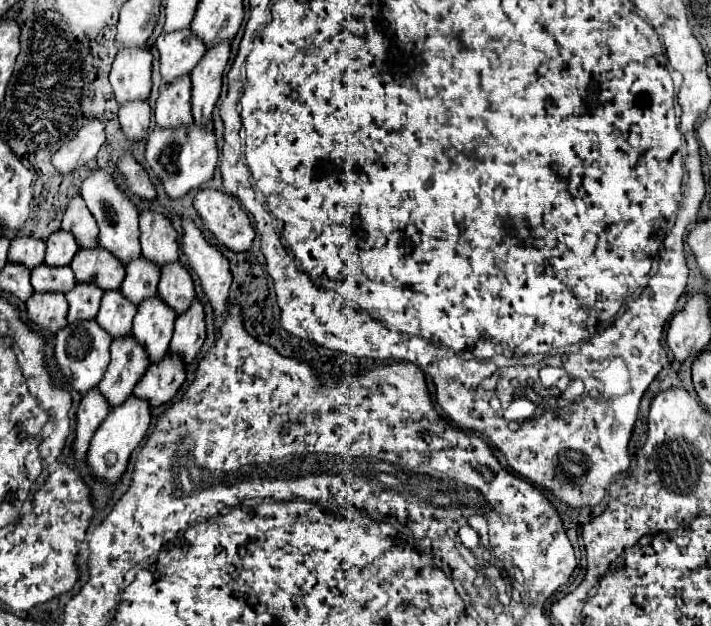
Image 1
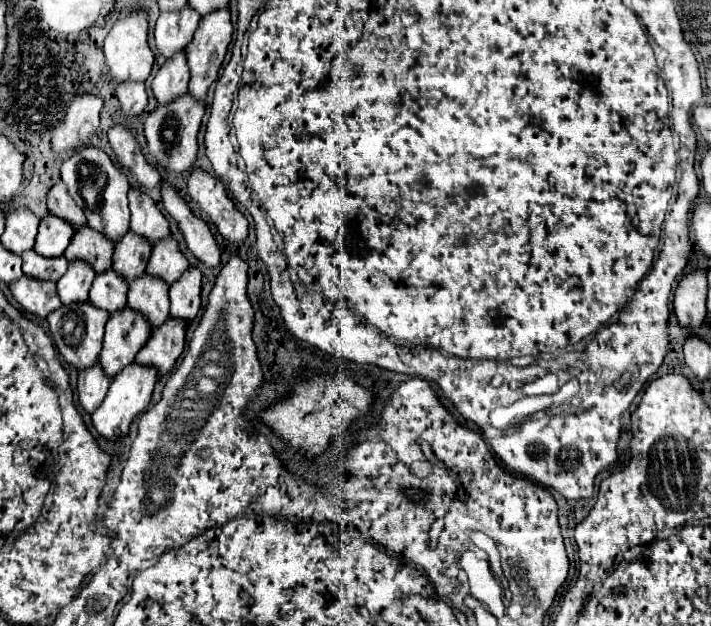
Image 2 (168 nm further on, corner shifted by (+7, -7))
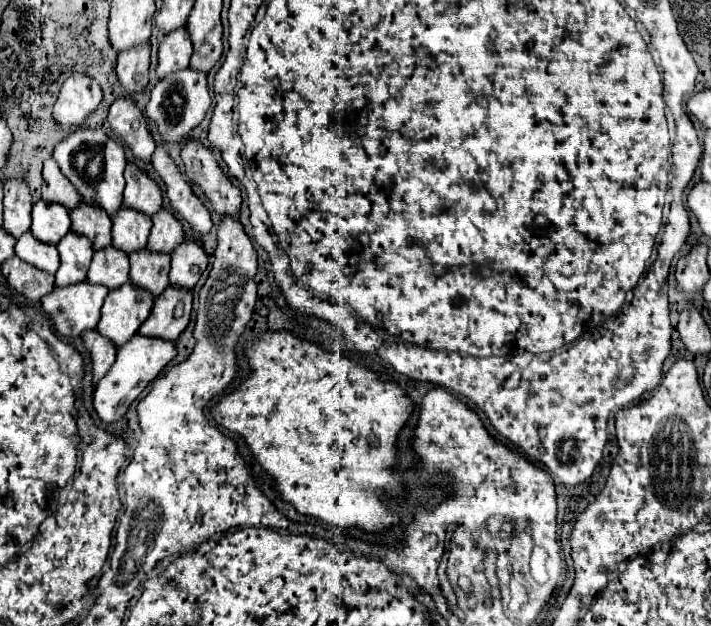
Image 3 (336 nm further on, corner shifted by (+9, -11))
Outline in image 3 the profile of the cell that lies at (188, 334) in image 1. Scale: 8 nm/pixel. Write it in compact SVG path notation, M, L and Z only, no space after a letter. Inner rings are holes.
M183 237L181 247L177 247L177 251L171 255L169 283L193 289L205 267L207 267L207 255L203 251L203 245L197 239Z

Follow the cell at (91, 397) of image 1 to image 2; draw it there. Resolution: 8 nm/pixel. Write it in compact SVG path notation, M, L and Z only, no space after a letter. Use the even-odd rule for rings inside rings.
M93 365L91 369L81 371L79 375L79 385L77 385L77 393L79 393L79 403L81 407L91 415L95 413L95 409L103 403L107 391L109 391L109 383L111 379L103 373L101 365Z

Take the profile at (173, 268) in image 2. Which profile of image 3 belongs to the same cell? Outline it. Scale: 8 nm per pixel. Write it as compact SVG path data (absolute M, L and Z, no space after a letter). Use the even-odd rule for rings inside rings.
M165 207L157 215L153 215L151 221L153 221L153 227L151 227L149 243L147 243L149 251L171 253L183 241L181 221Z

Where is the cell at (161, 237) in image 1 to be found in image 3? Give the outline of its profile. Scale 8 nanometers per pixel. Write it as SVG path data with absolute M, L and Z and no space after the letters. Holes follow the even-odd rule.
M127 161L125 181L127 181L125 197L123 197L125 205L129 205L131 209L137 209L149 217L161 209L161 203L163 203L161 187L155 183L155 179L151 175L141 171L133 161Z

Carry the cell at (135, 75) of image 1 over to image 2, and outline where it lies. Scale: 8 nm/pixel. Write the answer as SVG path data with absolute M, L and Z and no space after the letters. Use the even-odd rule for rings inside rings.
M133 11L125 19L119 19L117 25L105 37L103 53L107 59L109 77L111 77L113 85L127 83L127 81L145 81L149 77L153 61L155 61L155 57L147 45L147 13Z

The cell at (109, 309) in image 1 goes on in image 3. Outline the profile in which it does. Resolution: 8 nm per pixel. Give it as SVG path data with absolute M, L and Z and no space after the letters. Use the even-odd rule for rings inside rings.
M107 245L105 251L95 251L87 279L91 283L101 283L107 289L121 287L129 279L129 257L113 245Z

